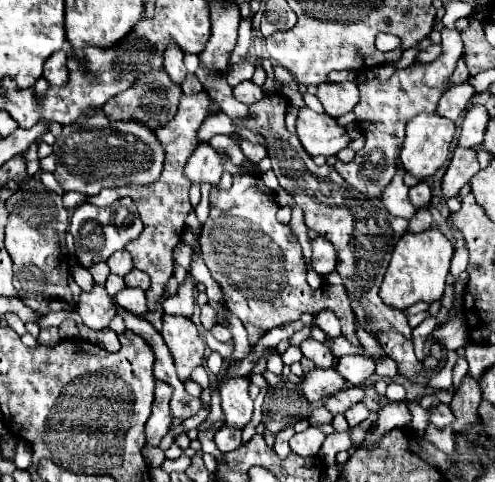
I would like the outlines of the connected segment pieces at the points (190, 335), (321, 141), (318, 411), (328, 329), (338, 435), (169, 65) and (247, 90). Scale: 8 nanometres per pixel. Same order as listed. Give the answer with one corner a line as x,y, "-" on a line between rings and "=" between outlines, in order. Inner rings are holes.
163,316
161,336
175,360
179,378
187,382
193,368
201,366
205,358
205,342
197,326
185,316
=
309,108
299,110
297,136
311,158
337,156
351,142
347,130
339,126
335,118
327,114
317,114
=
317,406
309,418
311,424
331,424
333,422
333,414
329,410
323,410
323,406
=
331,310
319,312
315,324
317,324
329,338
339,338
339,336
341,336
341,324
339,324
339,318
335,318
335,314
331,314
=
351,428
347,432
333,432
325,438
323,446
321,446
321,460
327,464
327,466
333,466
335,462
335,454
341,452
341,450
349,450
351,448
=
169,42
167,50
163,52
163,66
169,72
169,78
173,82
177,82
177,84
181,84
185,80
185,76
187,76
187,68
183,64
183,56
185,56
185,52
175,42
=
245,80
233,88
233,96
243,104
255,104
259,102
259,98
263,98
263,90
257,84
253,84
251,80

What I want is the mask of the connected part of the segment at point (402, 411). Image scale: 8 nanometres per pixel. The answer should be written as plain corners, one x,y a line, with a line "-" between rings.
389,402
379,410
379,420
367,430
365,442
361,446
367,446
379,438
379,434
385,434
393,428
403,428
411,424
411,412
407,408
407,402

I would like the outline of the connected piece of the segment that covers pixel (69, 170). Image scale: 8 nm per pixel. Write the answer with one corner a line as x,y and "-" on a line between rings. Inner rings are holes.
97,108
95,114
83,114
79,122
63,126
63,132
55,138
53,154
57,156
53,174
59,186
65,192
77,190
85,196
95,196
103,188
115,186
151,186
159,180
165,160
165,150
151,128
137,120
111,122
103,108

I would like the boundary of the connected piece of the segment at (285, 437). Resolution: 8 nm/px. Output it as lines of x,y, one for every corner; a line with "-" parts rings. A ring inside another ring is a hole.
287,426
287,428
283,428
277,436
275,436
275,446
273,446
273,450
279,454
279,458
285,458
289,452
291,452
291,448
289,448
289,438
295,434
295,430
291,428
291,426

